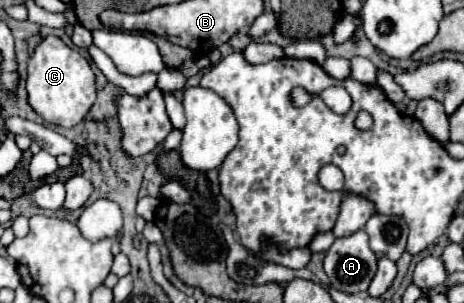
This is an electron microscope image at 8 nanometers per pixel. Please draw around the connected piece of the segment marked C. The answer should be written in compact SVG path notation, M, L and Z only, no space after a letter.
M48 35L36 45L28 61L26 89L30 105L46 121L62 127L74 127L76 123L80 123L88 115L96 99L96 83L90 63L78 51L62 43L62 39L58 39L56 35Z

